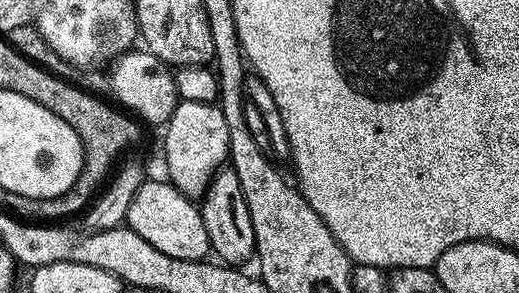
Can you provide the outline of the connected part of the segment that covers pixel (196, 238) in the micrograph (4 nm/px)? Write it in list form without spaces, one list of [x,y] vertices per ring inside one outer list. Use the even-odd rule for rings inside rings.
[[[143,181],[126,210],[124,222],[130,230],[148,244],[152,244],[152,248],[173,258],[196,262],[205,259],[211,253],[209,238],[199,209],[191,199],[179,194],[167,181]]]

